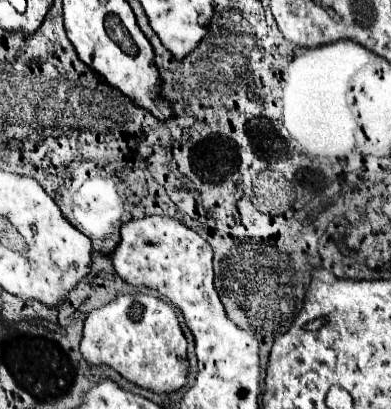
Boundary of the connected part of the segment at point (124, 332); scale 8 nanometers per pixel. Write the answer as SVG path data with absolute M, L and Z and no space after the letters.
M124 293L88 313L80 351L90 365L110 365L128 381L156 393L170 393L186 385L186 337L176 311L148 293Z

